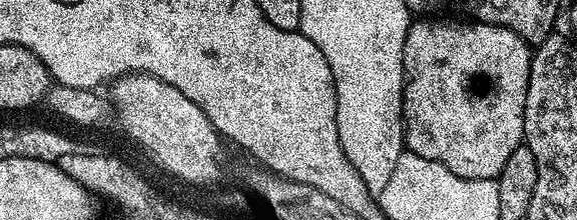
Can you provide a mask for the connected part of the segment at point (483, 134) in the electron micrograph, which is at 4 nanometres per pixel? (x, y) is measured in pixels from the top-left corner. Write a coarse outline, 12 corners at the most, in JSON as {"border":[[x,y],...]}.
{"border":[[417,18],[404,147],[497,180],[523,144],[530,45]]}

